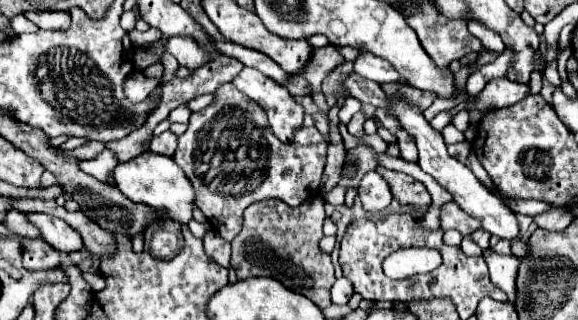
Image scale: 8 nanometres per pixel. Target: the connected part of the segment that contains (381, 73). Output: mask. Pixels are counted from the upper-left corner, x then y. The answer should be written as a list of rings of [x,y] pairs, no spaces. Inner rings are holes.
[[[367,50],[359,52],[359,56],[353,60],[353,68],[359,76],[363,76],[367,80],[375,80],[379,84],[383,84],[383,82],[407,84],[405,78],[401,78],[387,60],[379,58],[375,54],[367,54]]]

